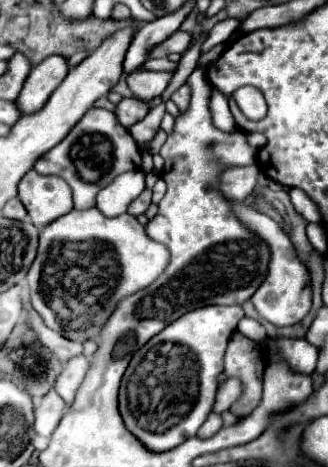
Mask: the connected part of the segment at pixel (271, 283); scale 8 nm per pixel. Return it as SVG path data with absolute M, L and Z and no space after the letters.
M230 200L230 208L234 212L234 216L248 228L252 230L252 234L256 234L270 250L270 262L268 262L268 274L264 278L264 282L260 284L260 288L256 290L256 294L250 298L254 308L258 310L258 314L272 322L274 326L292 326L298 324L310 310L312 306L312 292L310 292L310 278L308 278L308 270L306 266L300 262L288 234L282 232L282 228L268 218L266 214L242 204L242 202L234 202Z

